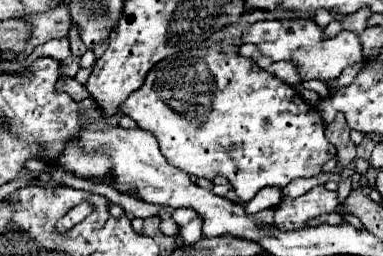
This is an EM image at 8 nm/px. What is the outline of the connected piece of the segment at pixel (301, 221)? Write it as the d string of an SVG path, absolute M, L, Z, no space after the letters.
M318 185L296 199L284 197L282 203L274 209L276 227L278 229L300 229L300 227L306 227L308 219L322 215L322 213L336 211L336 209L338 209L336 193L328 191L324 185Z

